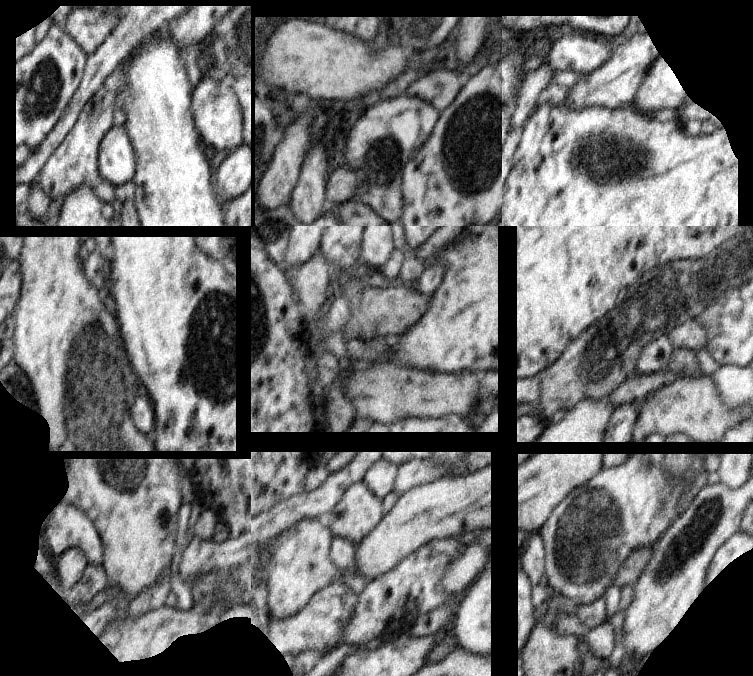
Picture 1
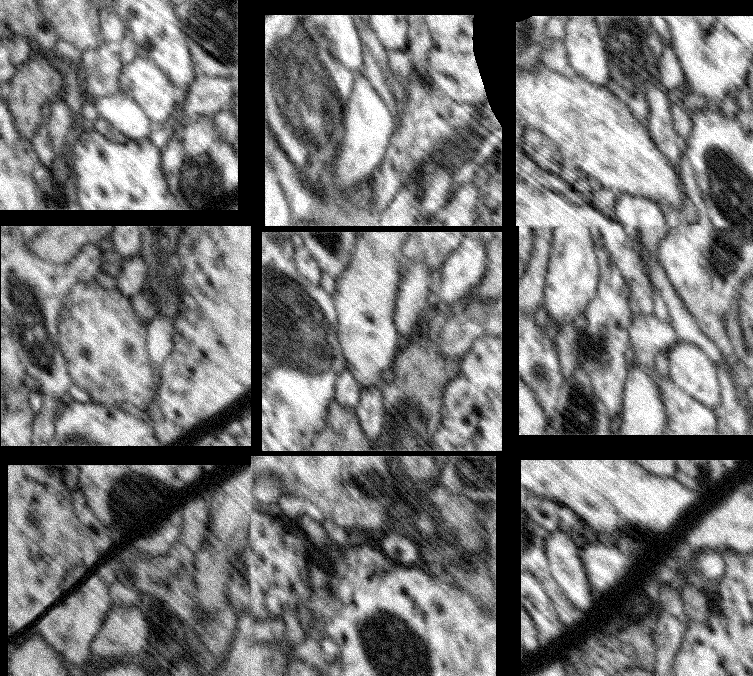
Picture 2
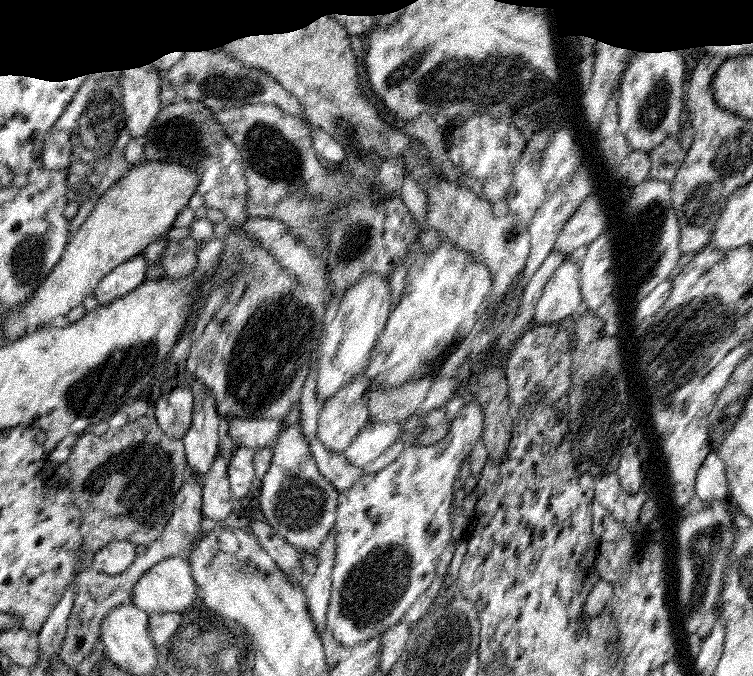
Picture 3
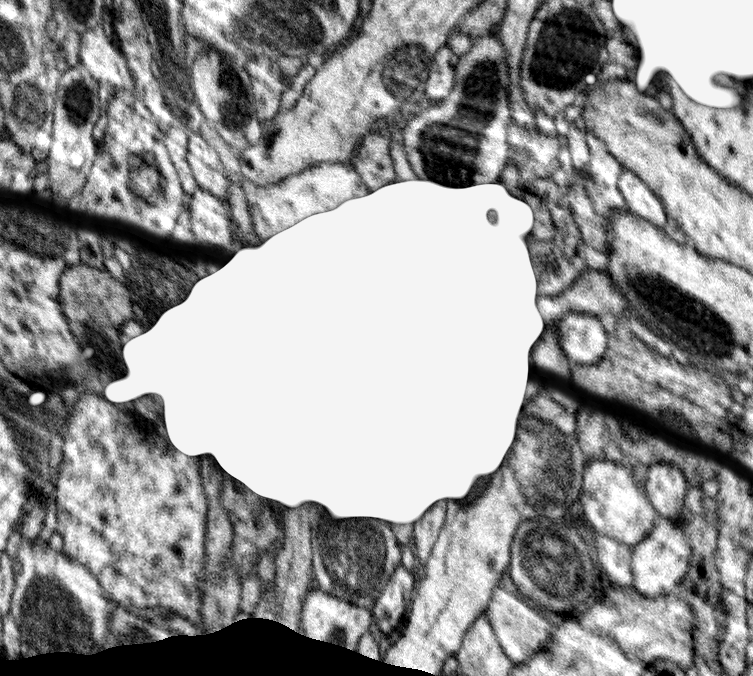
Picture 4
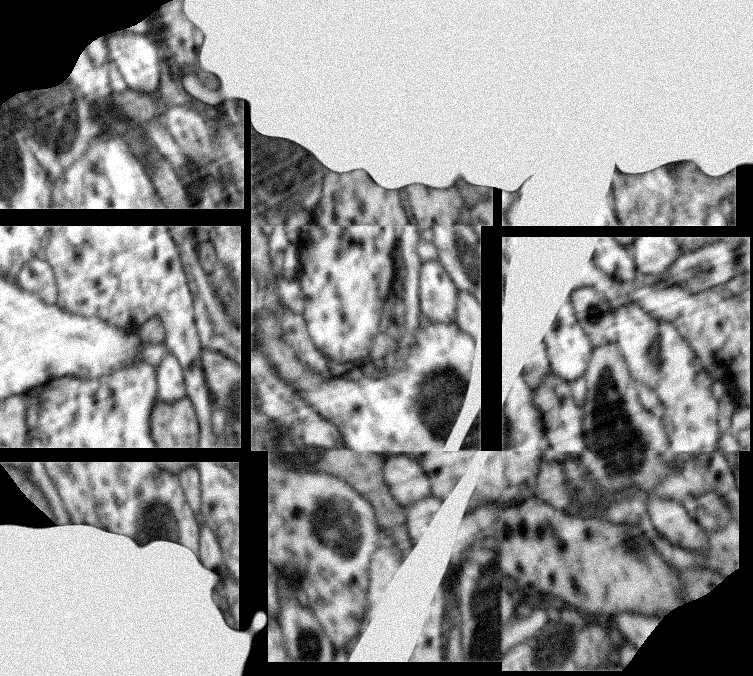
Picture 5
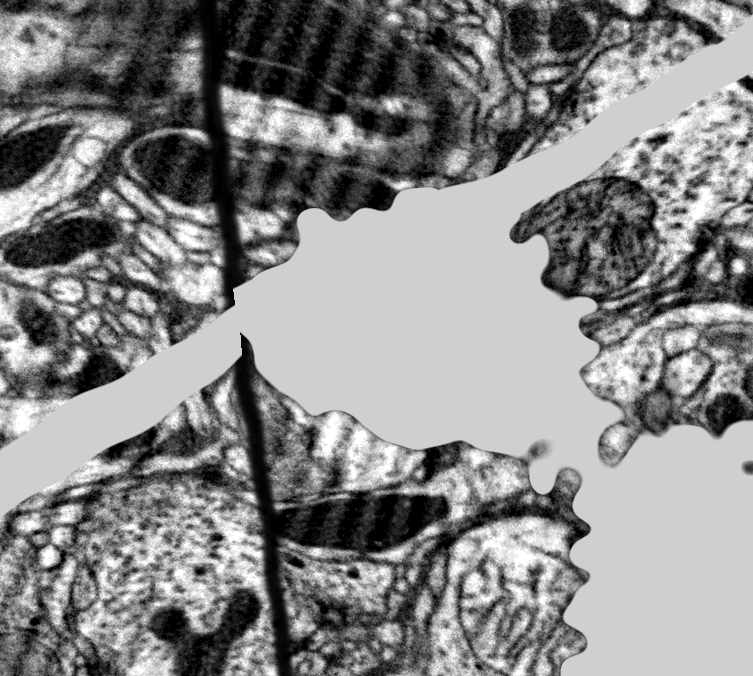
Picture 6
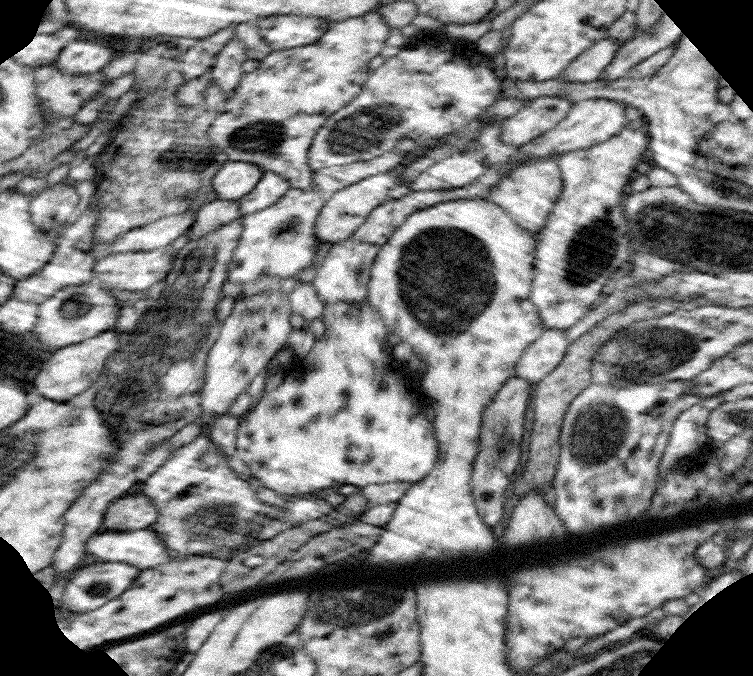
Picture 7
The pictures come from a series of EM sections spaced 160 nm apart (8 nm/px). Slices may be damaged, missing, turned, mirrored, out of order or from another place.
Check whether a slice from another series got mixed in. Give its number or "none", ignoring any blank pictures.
6

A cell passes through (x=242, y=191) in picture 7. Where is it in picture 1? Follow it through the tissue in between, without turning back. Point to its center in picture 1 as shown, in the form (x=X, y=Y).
(x=216, y=108)

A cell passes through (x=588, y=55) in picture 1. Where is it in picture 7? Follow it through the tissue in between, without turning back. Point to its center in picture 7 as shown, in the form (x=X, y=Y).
(x=129, y=514)

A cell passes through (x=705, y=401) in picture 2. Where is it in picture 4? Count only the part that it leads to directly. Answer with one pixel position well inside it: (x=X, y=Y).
(x=205, y=165)

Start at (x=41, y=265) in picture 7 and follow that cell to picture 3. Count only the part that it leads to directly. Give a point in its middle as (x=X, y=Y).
(x=130, y=648)

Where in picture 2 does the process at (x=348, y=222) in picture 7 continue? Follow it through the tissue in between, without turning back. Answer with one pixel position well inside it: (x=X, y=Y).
(x=207, y=186)

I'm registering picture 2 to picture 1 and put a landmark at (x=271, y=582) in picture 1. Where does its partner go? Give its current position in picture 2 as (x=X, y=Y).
(x=697, y=262)

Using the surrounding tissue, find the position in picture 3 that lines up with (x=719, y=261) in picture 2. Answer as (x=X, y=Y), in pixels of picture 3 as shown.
(x=544, y=114)

